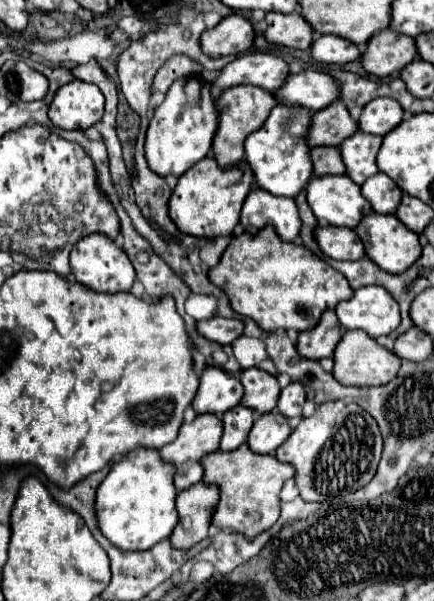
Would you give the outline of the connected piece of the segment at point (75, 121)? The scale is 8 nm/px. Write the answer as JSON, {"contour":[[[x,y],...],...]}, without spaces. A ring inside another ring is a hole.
{"contour":[[[73,80],[55,92],[49,120],[63,130],[85,130],[103,116],[103,94],[95,84]]]}

